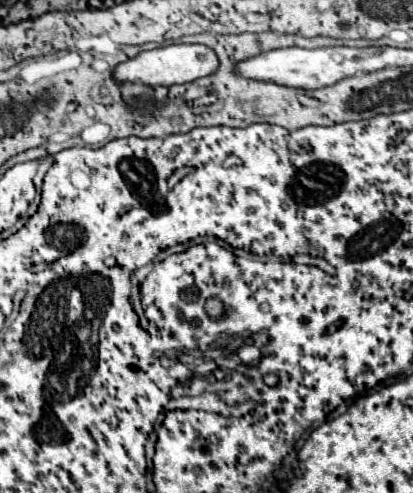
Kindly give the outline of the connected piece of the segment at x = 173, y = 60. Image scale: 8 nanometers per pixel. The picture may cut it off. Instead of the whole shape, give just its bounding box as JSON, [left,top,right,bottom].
[114,44,220,86]

